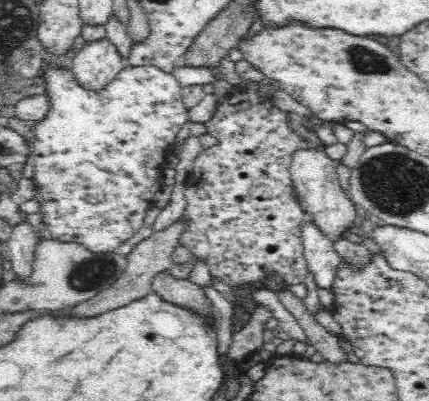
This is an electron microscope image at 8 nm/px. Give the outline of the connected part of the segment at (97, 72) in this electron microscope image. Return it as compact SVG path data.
M104 38L86 42L76 52L69 70L80 88L100 91L115 79L124 66L126 64L121 61L118 52Z

